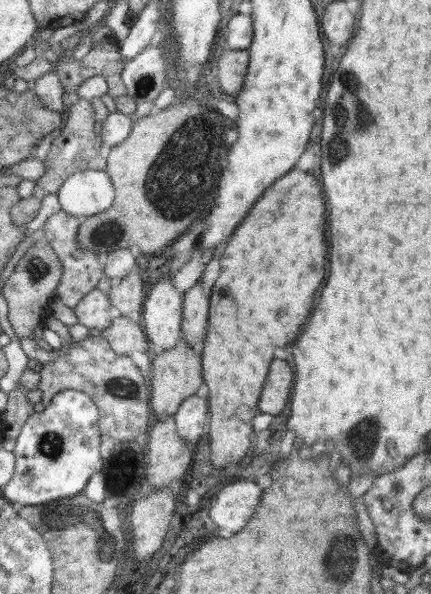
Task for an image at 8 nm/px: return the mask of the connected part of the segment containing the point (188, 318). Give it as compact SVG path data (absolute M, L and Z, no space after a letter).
M201 282L192 285L192 288L183 294L181 334L182 339L192 348L202 341L207 333L208 304L208 294L202 290Z

